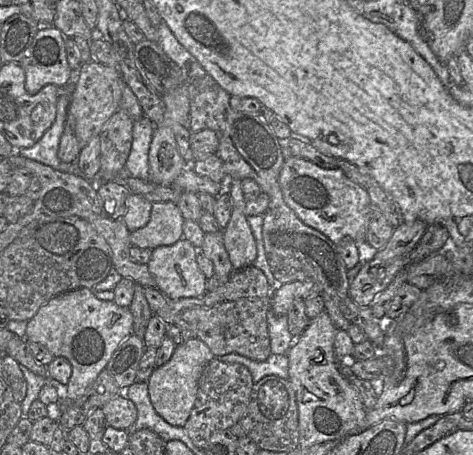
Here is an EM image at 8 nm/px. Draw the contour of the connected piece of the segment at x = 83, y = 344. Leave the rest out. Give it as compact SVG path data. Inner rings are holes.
M79 288L62 293L44 304L28 321L26 338L42 344L54 357L66 358L72 366L67 397L77 399L106 368L112 354L133 334L133 315L129 307L98 299L92 289Z

